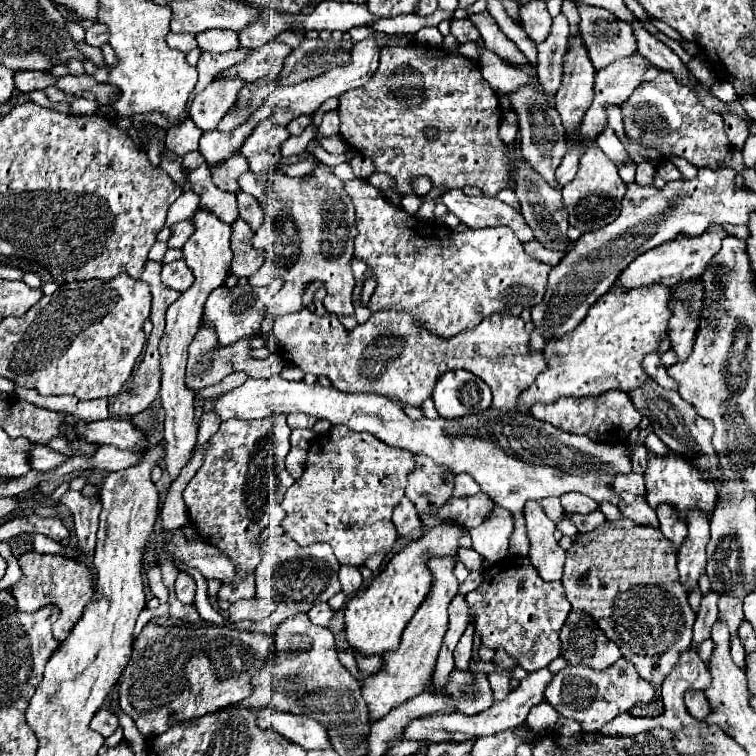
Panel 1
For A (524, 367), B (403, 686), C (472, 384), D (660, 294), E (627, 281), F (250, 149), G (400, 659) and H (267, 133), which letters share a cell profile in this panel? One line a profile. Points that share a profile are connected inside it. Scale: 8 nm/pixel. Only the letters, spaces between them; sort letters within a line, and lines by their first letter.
A
B G
C
D
E
F H

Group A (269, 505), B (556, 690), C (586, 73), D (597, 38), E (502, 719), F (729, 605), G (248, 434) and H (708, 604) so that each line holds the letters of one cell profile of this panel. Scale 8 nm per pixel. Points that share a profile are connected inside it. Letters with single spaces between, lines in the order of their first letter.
A G
B
C
D
E
F
H

